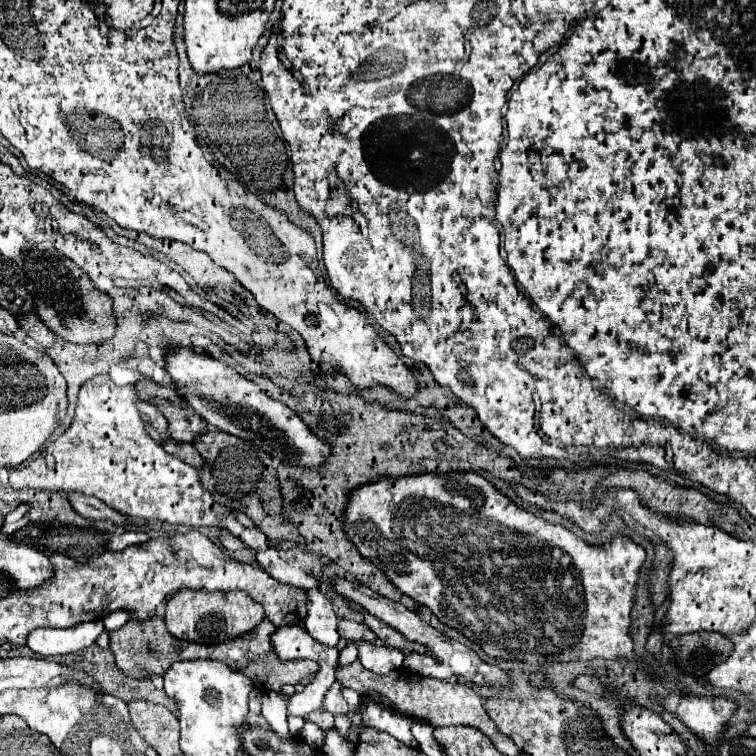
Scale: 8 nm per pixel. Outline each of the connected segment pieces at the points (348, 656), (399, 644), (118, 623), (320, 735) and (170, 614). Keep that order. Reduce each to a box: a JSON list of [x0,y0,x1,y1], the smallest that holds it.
[[339,642,358,664],[369,618,427,654],[103,610,129,630],[301,722,325,748],[165,588,265,644]]

